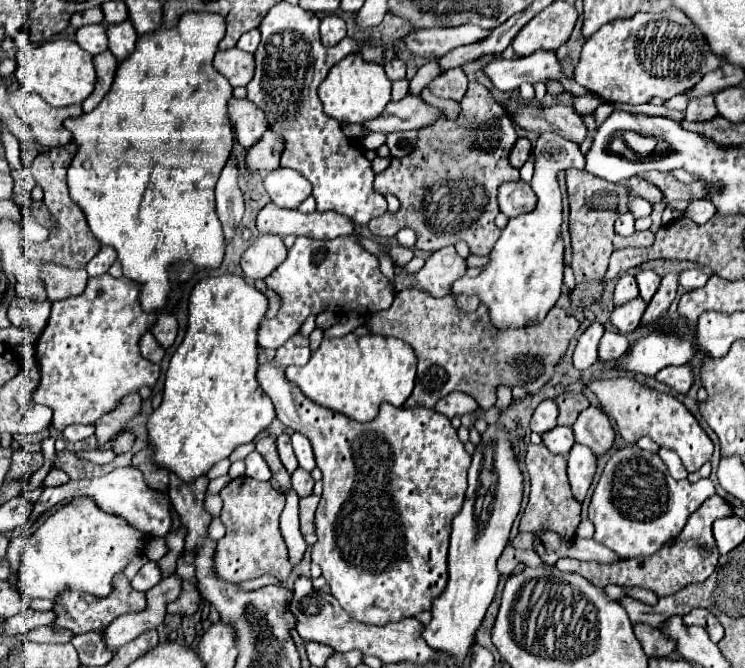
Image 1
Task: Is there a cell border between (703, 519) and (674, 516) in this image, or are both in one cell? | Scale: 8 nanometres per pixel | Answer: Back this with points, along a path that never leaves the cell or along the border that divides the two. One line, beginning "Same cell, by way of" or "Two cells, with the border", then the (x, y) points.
Two cells, with the border (657, 552), (663, 548), (665, 543), (678, 538), (679, 533), (687, 524), (690, 516), (695, 511), (698, 511), (699, 507), (707, 499), (716, 495)

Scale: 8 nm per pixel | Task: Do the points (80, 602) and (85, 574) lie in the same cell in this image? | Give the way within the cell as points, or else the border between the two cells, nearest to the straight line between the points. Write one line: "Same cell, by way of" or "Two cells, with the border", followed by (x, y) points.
Two cells, with the border (55, 597), (66, 590), (80, 591), (100, 598), (108, 597), (112, 591), (112, 582), (114, 582), (115, 575), (123, 572)

